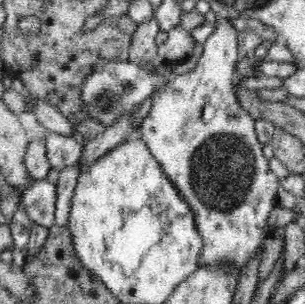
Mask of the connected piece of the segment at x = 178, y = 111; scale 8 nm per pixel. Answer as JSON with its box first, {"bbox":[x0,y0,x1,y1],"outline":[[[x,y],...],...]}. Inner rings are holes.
{"bbox":[139,17,280,272],"outline":[[[226,17],[216,19],[216,29],[204,41],[202,57],[196,68],[177,79],[170,78],[166,89],[153,101],[148,117],[142,121],[139,135],[158,160],[162,171],[181,193],[182,200],[186,200],[186,204],[196,213],[197,230],[203,239],[201,255],[197,259],[199,267],[228,259],[233,262],[237,271],[242,272],[270,233],[267,226],[268,215],[278,205],[280,182],[270,169],[270,160],[262,154],[263,145],[256,135],[255,120],[243,110],[233,90],[235,65],[239,63],[241,52],[237,38],[239,33],[232,28],[229,20]],[[206,105],[214,107],[214,117],[208,123],[204,123],[202,119]]]}

